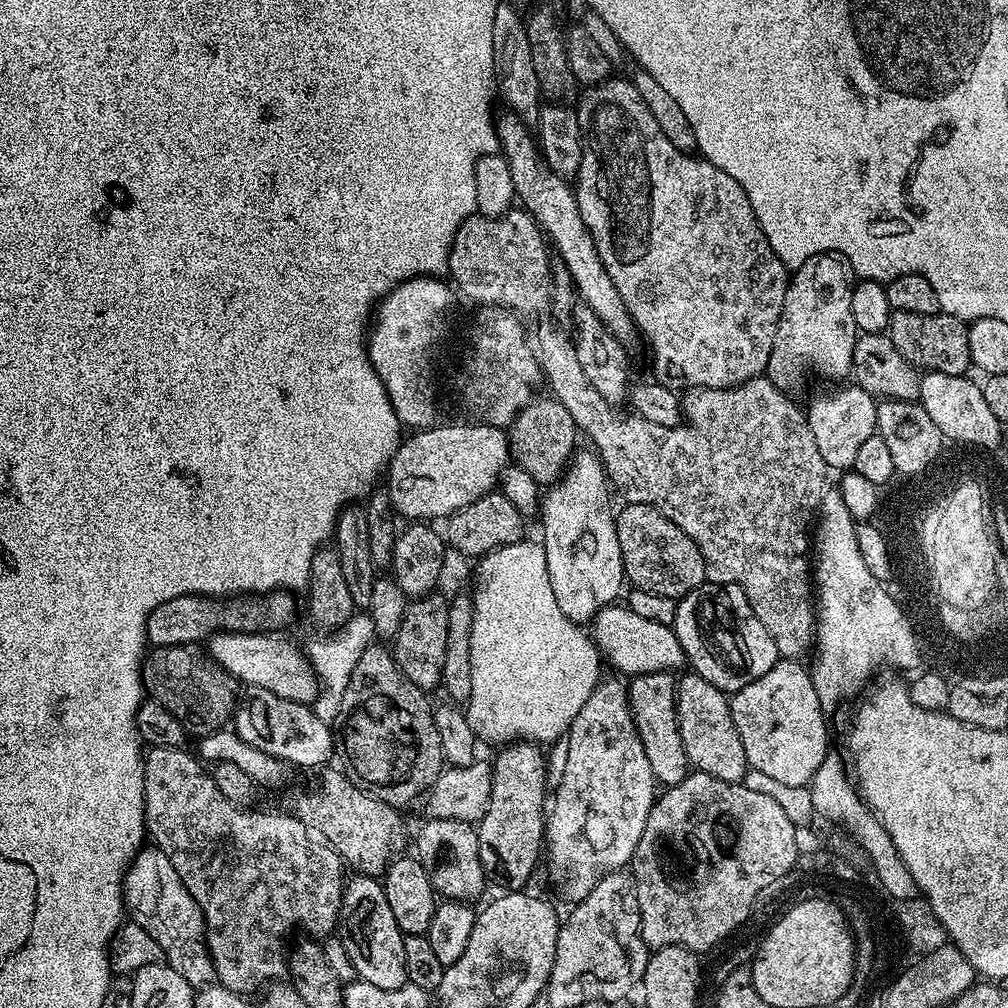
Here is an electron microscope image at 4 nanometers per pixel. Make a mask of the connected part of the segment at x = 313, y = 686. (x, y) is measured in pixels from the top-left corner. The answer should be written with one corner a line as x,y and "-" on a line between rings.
218,632
215,635
208,638
206,642
206,650
208,655
211,657
213,661
217,665
219,665
221,668
226,669
228,673
231,674
232,678
239,683
243,682
246,686
254,687
254,688
260,688
260,689
266,689
270,690
271,693
276,694
279,697
286,698
288,701
296,701
299,704
306,704
311,705
312,703
315,703
317,696
319,695
319,689
320,689
320,683
319,680
316,678
316,673
313,671
311,666
311,661
309,660
309,657
300,649
300,651
296,650
295,646
286,642
282,638
276,638
274,634
269,634
266,632
259,632
259,633
246,633
246,632

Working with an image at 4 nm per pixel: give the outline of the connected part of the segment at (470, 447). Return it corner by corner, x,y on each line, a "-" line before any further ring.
440,422
433,427
419,429
396,449
386,469
386,489
393,513
397,517
405,516
405,521
408,522
437,522
436,520
440,519
443,521
458,510
470,506
470,502
478,502
478,498
487,495
499,485
500,477
510,464
509,433
498,426
479,422
467,423

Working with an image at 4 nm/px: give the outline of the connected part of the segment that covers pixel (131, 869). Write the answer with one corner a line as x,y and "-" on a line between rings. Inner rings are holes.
145,846
132,859
124,874
124,907
131,923
142,926
162,950
168,967
173,968
186,982
193,986
207,986
213,983
216,970
208,952
204,915
194,902
190,890
178,878
174,862
161,848

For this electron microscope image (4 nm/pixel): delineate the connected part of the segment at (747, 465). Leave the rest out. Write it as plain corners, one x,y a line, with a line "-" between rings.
552,324
538,325
534,348
538,353
540,368
543,377
546,379
546,384
552,387
551,395
562,406
566,406
566,410
570,410
570,418
574,420
577,431
581,435
586,434
594,442
597,448
595,448
595,451
604,466
605,475
611,485
622,492
623,499
627,503
654,506
655,509
666,515
666,518
690,535
690,538
702,551
705,579
711,584
738,585
743,590
755,617
766,628
770,638
773,638
777,655
781,659
801,659
807,651
809,653
815,641
816,609
812,564
810,561
811,526
819,513
825,494
830,490
830,484
828,484
830,469
828,464
823,461
818,446
815,445
814,434
810,431
807,413
802,408
799,409
786,396
788,394
783,389
780,389
772,380
763,376
748,380
736,388
705,388
689,391
682,400
682,408
686,413
686,426
678,428
664,427
659,424
659,421
655,419
646,420
647,417
638,414
626,416
620,412
621,409
609,404
606,398
602,398
602,394
598,394
598,390
594,390
594,386
590,386
590,381
586,379
586,370
582,370
582,365
578,363
576,345
569,335
567,337
564,334
562,329
555,328

